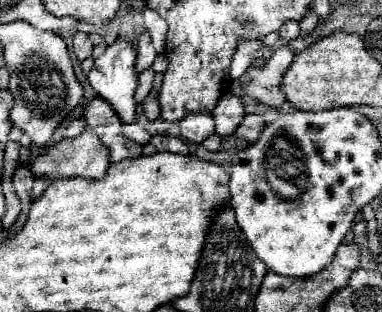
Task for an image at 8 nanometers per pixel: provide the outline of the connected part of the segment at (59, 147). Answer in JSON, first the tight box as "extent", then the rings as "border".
{"extent":[31,132,109,180],"border":[[[83,132],[77,138],[65,138],[57,144],[53,144],[45,154],[37,156],[31,162],[31,170],[35,176],[47,176],[51,180],[55,178],[67,178],[67,176],[85,176],[85,178],[103,178],[109,168],[109,148],[101,144],[95,136],[95,132]]]}

